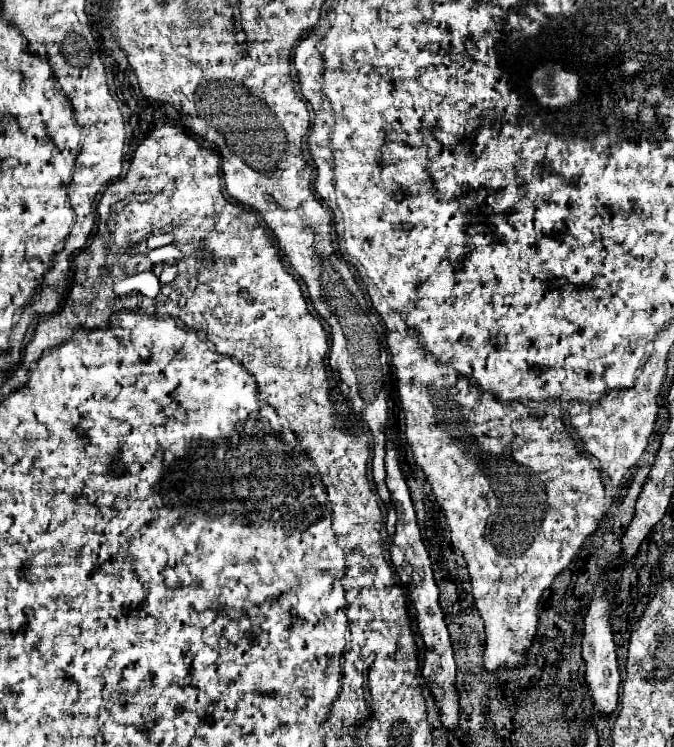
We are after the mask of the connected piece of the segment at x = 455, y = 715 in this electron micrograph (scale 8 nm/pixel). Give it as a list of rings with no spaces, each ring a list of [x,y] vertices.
[[[391,429],[385,431],[387,433],[387,457],[385,457],[385,465],[387,465],[387,487],[391,491],[393,497],[393,505],[397,511],[397,531],[393,535],[393,541],[389,545],[391,551],[391,561],[399,573],[399,579],[403,581],[403,585],[409,589],[413,605],[417,609],[417,623],[419,623],[419,631],[425,639],[427,651],[425,651],[425,665],[423,665],[423,677],[427,679],[427,685],[439,705],[441,711],[441,723],[447,731],[453,731],[459,727],[459,695],[455,689],[455,657],[453,657],[453,647],[451,647],[451,639],[447,633],[447,625],[443,619],[443,611],[439,607],[439,589],[435,585],[433,579],[433,569],[431,569],[431,561],[429,561],[429,553],[421,541],[421,533],[419,533],[419,525],[415,519],[415,509],[409,497],[409,489],[407,483],[403,481],[403,475],[399,471],[399,463],[397,463],[397,451],[391,443]]]

